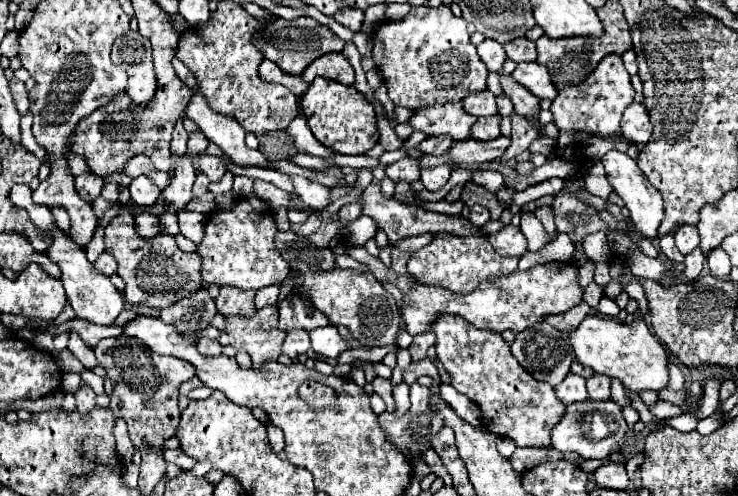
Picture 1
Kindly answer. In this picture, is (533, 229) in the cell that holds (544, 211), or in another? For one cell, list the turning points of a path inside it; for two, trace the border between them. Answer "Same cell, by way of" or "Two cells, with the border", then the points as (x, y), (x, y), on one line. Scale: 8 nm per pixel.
Two cells, with the border (534, 213), (534, 217), (537, 217), (543, 223), (543, 226), (547, 229), (550, 241)

